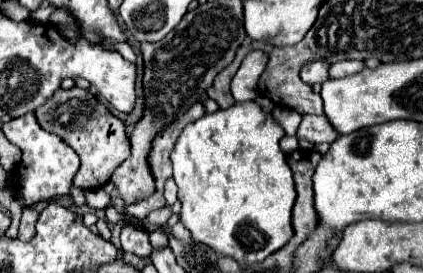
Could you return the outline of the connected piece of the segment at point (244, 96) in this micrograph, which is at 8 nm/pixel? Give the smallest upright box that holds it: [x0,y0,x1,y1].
[231,51,267,103]

